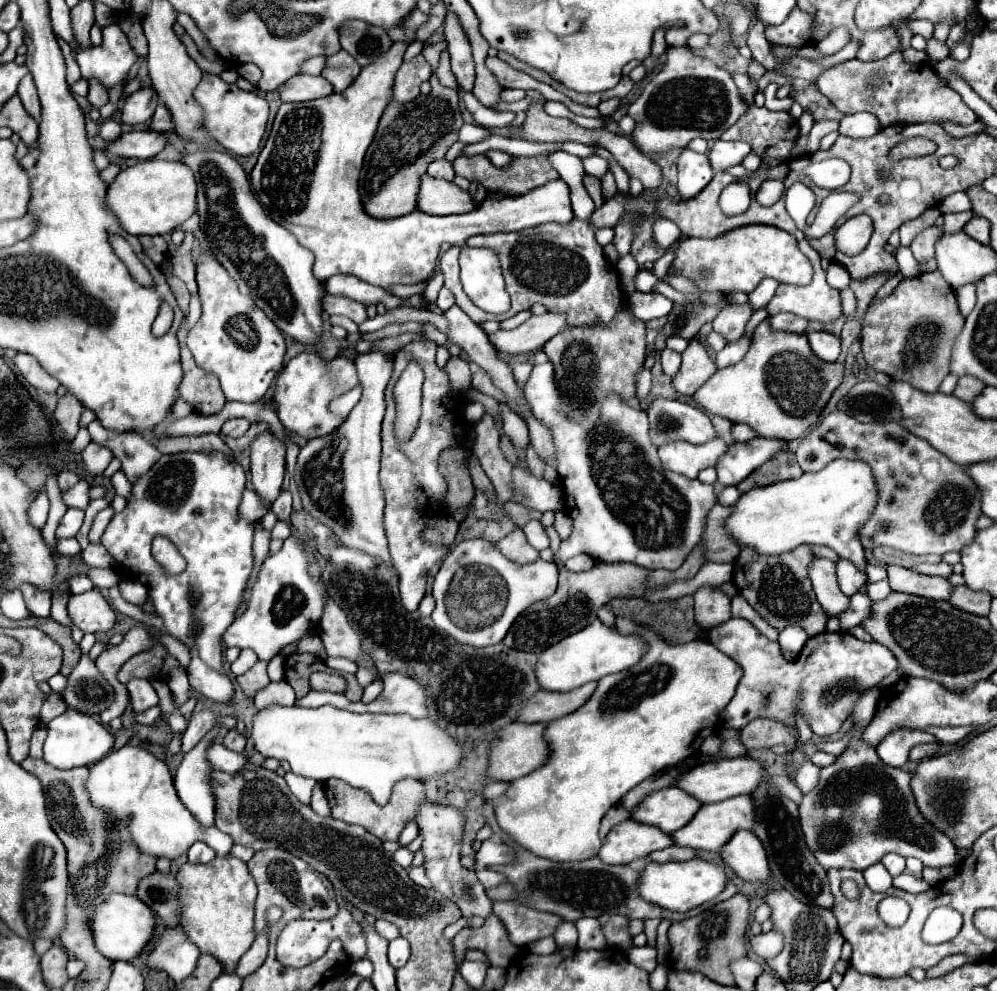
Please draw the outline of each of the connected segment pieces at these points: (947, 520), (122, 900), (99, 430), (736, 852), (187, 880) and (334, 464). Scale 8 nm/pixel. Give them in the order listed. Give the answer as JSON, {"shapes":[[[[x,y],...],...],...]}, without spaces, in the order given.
{"shapes":[[[[837,410],[819,420],[819,424],[807,432],[805,438],[799,438],[795,444],[795,458],[803,472],[817,472],[827,466],[835,458],[849,460],[865,460],[873,466],[873,474],[879,484],[879,504],[867,524],[861,528],[861,544],[865,550],[873,550],[875,546],[891,546],[895,550],[907,554],[947,554],[953,550],[961,550],[965,544],[973,542],[977,532],[975,522],[981,516],[981,492],[973,478],[965,472],[963,466],[951,462],[945,454],[927,444],[927,440],[917,440],[915,434],[907,432],[897,422],[871,422],[863,424],[853,420],[853,416]]],[[[113,894],[113,896],[109,896],[109,900],[105,900],[105,904],[97,906],[97,912],[93,912],[93,916],[89,918],[89,930],[93,932],[97,950],[105,958],[109,958],[111,962],[131,960],[149,942],[149,938],[155,930],[155,918],[153,918],[153,912],[145,904],[141,904],[141,900],[137,896]]],[[[93,420],[87,430],[93,442],[107,446],[121,460],[121,470],[125,472],[129,482],[137,482],[161,458],[161,452],[133,430],[113,432],[103,428],[99,420]]],[[[739,830],[721,850],[723,862],[745,882],[765,884],[769,880],[767,852],[753,832]]],[[[227,856],[227,858],[213,858],[209,864],[185,864],[177,872],[177,882],[181,888],[185,888],[185,896],[181,896],[181,924],[189,938],[197,944],[201,954],[211,954],[217,958],[223,966],[225,974],[233,974],[239,958],[251,948],[255,940],[255,898],[257,898],[257,886],[253,876],[249,876],[247,864],[239,858]]],[[[367,352],[355,358],[363,396],[337,432],[309,440],[297,458],[295,482],[303,508],[321,524],[331,528],[349,546],[391,564],[387,536],[383,528],[383,490],[379,484],[381,460],[381,420],[385,414],[385,386],[393,372],[393,362],[385,352]]]]}

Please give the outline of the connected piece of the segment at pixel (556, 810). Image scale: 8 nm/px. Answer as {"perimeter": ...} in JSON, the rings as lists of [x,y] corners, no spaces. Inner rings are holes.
{"perimeter":[[[617,618],[615,626],[623,634],[635,632],[647,638],[649,652],[637,664],[639,668],[605,676],[587,704],[569,716],[553,720],[545,732],[551,746],[547,764],[525,778],[511,782],[509,790],[495,802],[499,826],[519,846],[549,860],[587,860],[597,856],[601,848],[599,824],[607,810],[639,782],[667,770],[669,766],[677,766],[691,756],[697,756],[703,740],[717,732],[719,714],[731,702],[743,674],[739,664],[719,652],[709,640],[667,644],[649,626],[631,618]]]}

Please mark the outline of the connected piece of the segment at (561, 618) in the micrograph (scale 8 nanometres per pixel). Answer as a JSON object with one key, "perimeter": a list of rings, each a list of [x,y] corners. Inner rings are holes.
{"perimeter":[[[693,548],[689,558],[685,560],[685,564],[675,572],[645,570],[635,564],[603,564],[603,562],[595,564],[587,572],[571,572],[565,568],[565,564],[557,562],[557,566],[559,566],[557,592],[551,598],[529,606],[511,626],[509,634],[505,636],[505,644],[509,648],[523,650],[523,652],[543,652],[545,648],[549,648],[549,646],[557,644],[559,640],[563,640],[565,636],[569,636],[571,632],[579,632],[581,628],[591,624],[597,618],[599,606],[607,604],[609,600],[621,598],[621,596],[635,598],[645,588],[645,582],[663,584],[665,580],[669,582],[669,580],[677,580],[677,578],[691,578],[697,574],[697,570],[705,562],[707,560],[705,560],[705,556],[701,556],[701,548]]]}

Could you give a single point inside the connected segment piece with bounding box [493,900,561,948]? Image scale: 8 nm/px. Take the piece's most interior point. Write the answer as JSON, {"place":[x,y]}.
{"place":[524,925]}

